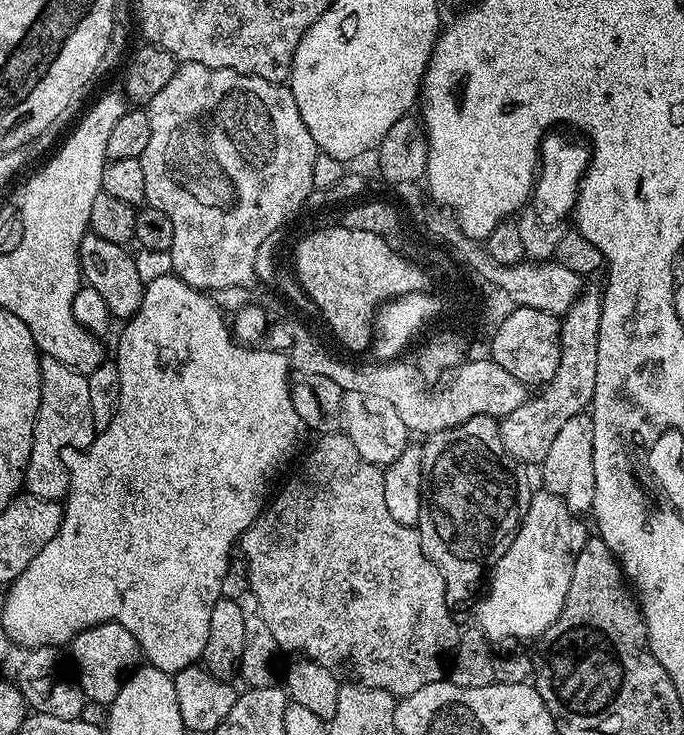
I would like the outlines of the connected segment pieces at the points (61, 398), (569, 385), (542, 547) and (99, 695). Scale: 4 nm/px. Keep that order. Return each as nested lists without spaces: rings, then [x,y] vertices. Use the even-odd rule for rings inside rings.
[[[40,357],[40,405],[28,465],[24,467],[23,487],[27,495],[57,502],[68,495],[66,454],[89,448],[97,429],[90,414],[90,386],[85,373],[62,366],[58,358]]]
[[[599,291],[581,292],[576,304],[565,312],[560,322],[560,361],[549,384],[543,385],[541,396],[533,395],[518,410],[499,421],[502,446],[522,465],[543,465],[558,430],[574,414],[585,411],[594,398],[594,374],[598,374],[598,334],[602,330],[604,306]]]
[[[533,491],[518,534],[514,542],[510,542],[510,550],[506,550],[504,557],[491,569],[487,581],[488,593],[481,598],[476,608],[475,623],[488,635],[489,641],[503,640],[505,636],[521,642],[535,641],[559,618],[570,590],[570,578],[574,578],[574,558],[578,558],[578,550],[582,550],[590,535],[589,529],[584,529],[576,520],[579,519],[568,511],[564,501],[553,492]]]
[[[102,623],[87,628],[72,640],[70,651],[76,664],[76,681],[83,690],[85,699],[105,706],[115,700],[122,683],[137,667],[141,655],[137,639],[120,623]]]

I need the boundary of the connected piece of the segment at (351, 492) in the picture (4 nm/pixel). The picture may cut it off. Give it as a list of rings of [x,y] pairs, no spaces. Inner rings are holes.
[[[324,434],[317,440],[320,441],[313,446],[304,465],[285,482],[284,489],[276,497],[273,495],[267,501],[260,517],[240,535],[238,548],[248,563],[248,587],[254,598],[258,598],[262,618],[266,618],[266,626],[270,634],[274,634],[274,642],[281,653],[303,654],[307,659],[333,670],[348,668],[352,664],[352,672],[356,675],[353,677],[364,687],[386,690],[397,698],[409,696],[414,694],[414,690],[422,690],[422,686],[430,686],[445,679],[446,661],[458,643],[458,627],[456,628],[456,620],[452,617],[453,609],[446,598],[444,579],[440,568],[434,566],[430,558],[426,558],[419,531],[410,526],[402,526],[402,522],[394,522],[390,515],[390,509],[386,506],[386,486],[381,465],[366,462],[366,458],[358,454],[354,442],[350,442],[346,435]]]

